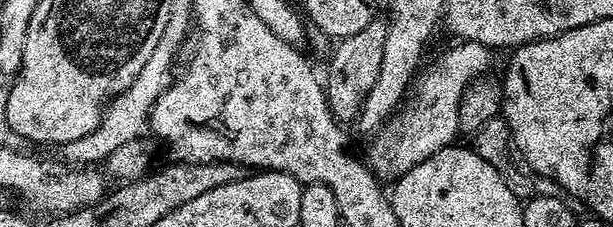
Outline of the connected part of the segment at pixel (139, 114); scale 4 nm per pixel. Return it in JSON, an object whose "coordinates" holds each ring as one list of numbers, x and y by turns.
{"coordinates":[[171,20,166,25,166,30,162,33,162,39,156,44,152,56,148,56,148,64,144,64,144,68,140,68,140,72,134,77,130,87,105,107,102,123,93,132,75,142,67,142,61,147,61,161,67,164,94,164,97,163,97,158,99,160,105,159,117,146,137,139,141,135,138,133,147,127,150,109,154,107,154,101,171,84,172,73,170,74,170,69,174,66,174,53,177,52,178,45,181,42,183,45,187,30,187,23,185,26,178,20]]}

